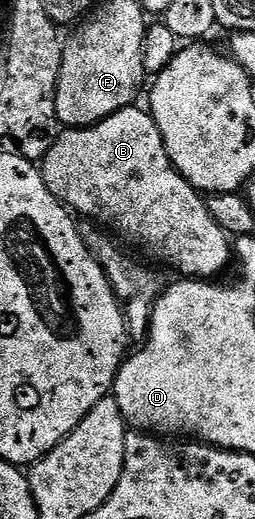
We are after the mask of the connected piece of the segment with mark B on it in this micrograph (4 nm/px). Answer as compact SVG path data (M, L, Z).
M135 104L129 105L123 110L113 112L110 116L101 119L93 126L64 129L62 133L60 133L59 139L53 144L53 148L49 148L49 152L41 160L41 169L43 171L45 184L49 188L49 192L53 192L55 198L66 203L76 215L84 214L84 216L87 217L87 220L90 220L92 223L98 224L108 231L116 230L125 241L132 242L135 246L140 246L145 253L152 254L157 261L164 262L165 265L172 266L175 270L180 270L180 272L183 273L180 275L186 276L191 280L218 279L220 277L219 273L221 273L230 262L233 262L232 239L221 228L221 224L217 224L217 220L213 220L213 216L209 212L204 195L196 190L195 187L179 173L179 169L171 162L171 157L167 154L167 149L163 143L163 137L157 128L157 124L153 120L153 116L146 109L138 110L137 107L138 105Z

